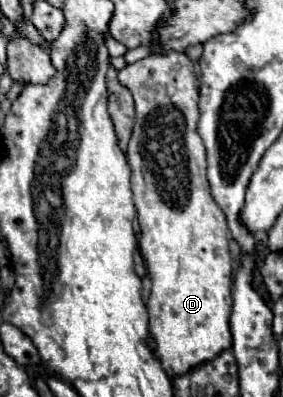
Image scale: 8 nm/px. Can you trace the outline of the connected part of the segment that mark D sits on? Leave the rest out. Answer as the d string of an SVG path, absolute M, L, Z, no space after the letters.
M159 52L153 54L159 58L143 58L135 64L127 64L123 70L119 70L119 82L123 82L123 86L127 86L133 94L135 100L135 108L137 108L137 120L135 120L135 128L133 128L133 136L129 140L129 148L127 148L127 158L129 158L129 166L133 170L133 194L135 194L135 206L137 206L137 216L139 216L139 224L141 224L141 240L139 240L139 248L141 254L147 262L147 272L151 276L153 288L147 300L147 314L149 314L149 338L153 338L155 342L155 356L159 358L165 374L169 378L177 378L183 376L187 372L191 372L195 366L205 364L209 360L213 360L215 356L219 356L223 350L227 350L231 346L231 332L229 332L229 314L231 314L231 256L229 256L229 228L227 228L227 220L223 218L223 212L219 210L217 202L211 198L211 190L209 190L209 182L205 176L205 168L207 168L207 160L205 160L205 146L203 140L197 134L197 120L199 120L199 110L197 110L197 100L199 100L199 76L197 76L197 68L193 66L193 62L183 54L183 52Z

